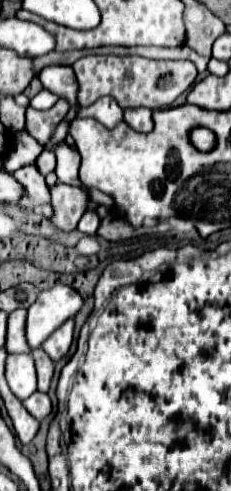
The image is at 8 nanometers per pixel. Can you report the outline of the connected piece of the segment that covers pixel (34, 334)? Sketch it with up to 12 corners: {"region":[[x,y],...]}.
{"region":[[73,287],[41,291],[27,315],[29,347],[39,347],[75,317],[83,299]]}

